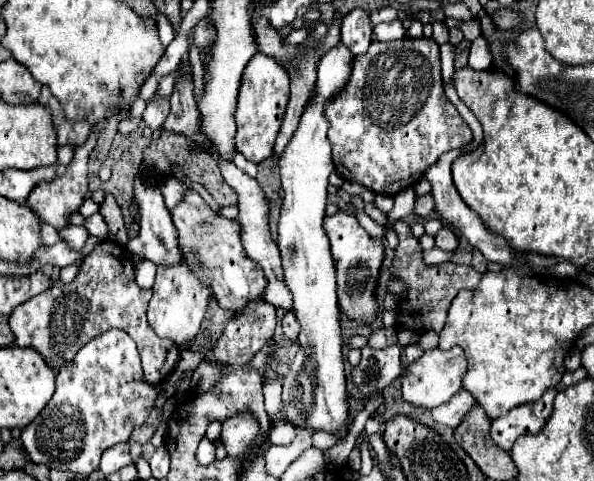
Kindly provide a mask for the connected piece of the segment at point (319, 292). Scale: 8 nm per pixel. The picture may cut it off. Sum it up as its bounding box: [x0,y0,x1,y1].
[277,45,353,439]

